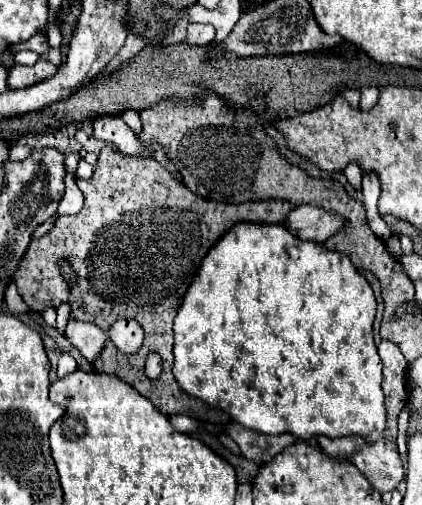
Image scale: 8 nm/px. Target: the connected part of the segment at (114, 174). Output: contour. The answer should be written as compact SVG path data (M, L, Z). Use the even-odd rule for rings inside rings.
M104 146L94 174L88 180L78 180L78 188L84 194L84 206L74 216L58 218L54 228L40 238L34 238L28 246L28 254L20 262L20 270L16 272L16 286L22 296L22 300L36 312L44 312L46 308L58 308L62 302L70 304L70 318L78 322L92 322L104 332L120 320L120 318L132 318L138 320L144 328L144 344L134 354L122 354L110 340L106 342L104 354L94 362L94 368L104 374L114 374L122 378L126 384L130 384L134 390L138 390L144 398L148 398L158 412L164 416L172 414L186 414L202 422L210 424L222 424L228 422L226 414L218 408L212 408L196 398L190 398L182 394L174 374L172 374L172 320L184 300L184 294L188 286L192 284L194 276L200 270L200 262L208 254L208 250L216 244L218 238L222 238L234 224L240 222L254 222L254 224L276 224L284 214L292 208L292 204L286 202L248 202L248 204L224 204L214 200L204 200L196 194L192 194L182 182L170 176L168 170L164 170L156 160L146 160L142 156L126 156L118 150ZM60 260L68 260L72 270L78 276L78 282L74 288L68 286L66 278L62 278L60 272ZM150 352L158 352L164 358L164 370L158 380L148 380L144 374L144 362Z

